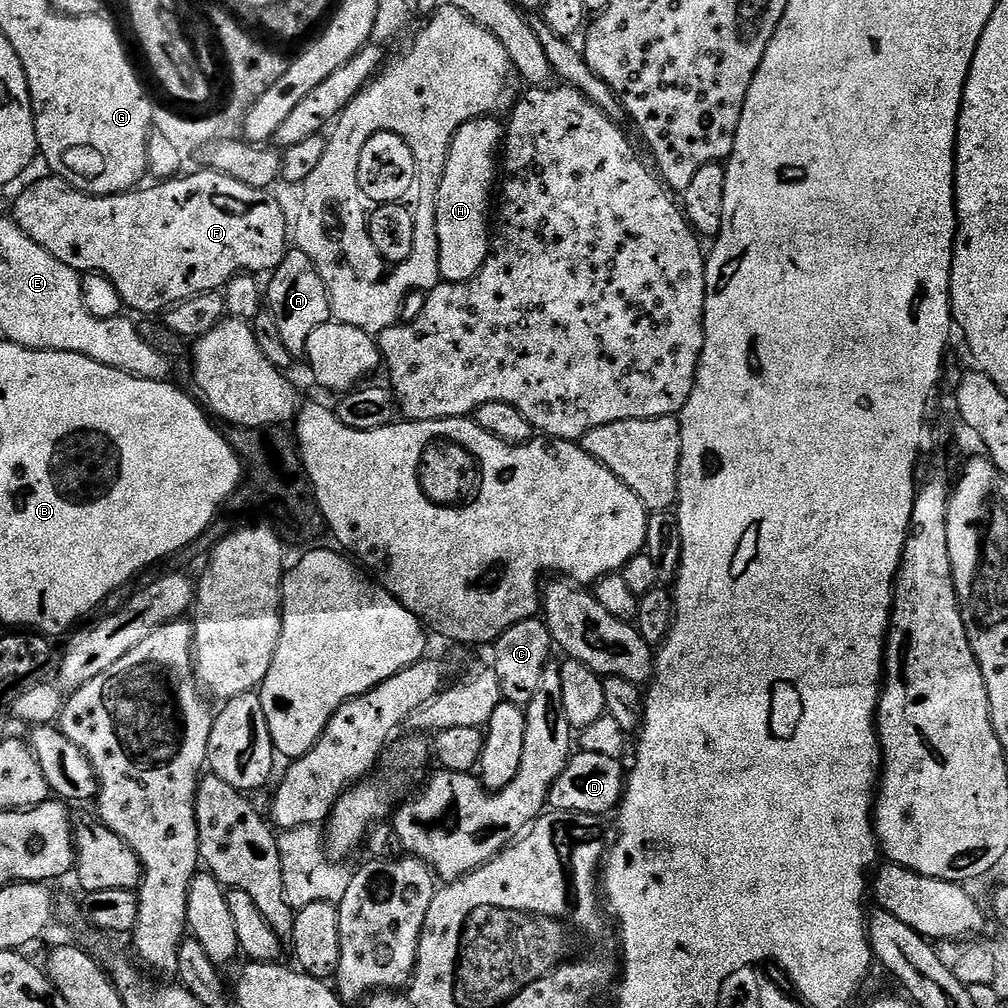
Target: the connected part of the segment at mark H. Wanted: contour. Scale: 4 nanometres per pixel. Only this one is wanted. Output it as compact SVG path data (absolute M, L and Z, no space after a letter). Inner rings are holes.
M482 116L478 120L471 120L466 122L458 130L458 134L454 134L452 139L452 145L448 151L448 157L446 158L446 166L444 167L444 173L440 179L440 185L438 186L438 194L436 195L436 233L438 234L438 266L440 267L440 278L441 281L450 284L464 284L470 278L474 278L482 270L482 266L486 262L488 253L490 251L490 228L488 232L488 223L493 223L494 220L494 204L492 208L492 191L497 191L498 188L498 157L502 152L502 145L506 139L506 128L503 123L500 124L499 119L493 118L492 116Z

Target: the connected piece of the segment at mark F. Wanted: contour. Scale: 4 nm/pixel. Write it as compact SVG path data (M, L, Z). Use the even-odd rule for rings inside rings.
M203 171L196 172L193 176L184 174L175 180L153 183L153 188L140 186L130 192L121 192L118 196L91 196L70 186L61 176L44 174L41 180L34 181L17 198L10 216L27 236L34 238L34 242L38 242L38 246L42 246L42 250L54 254L54 258L65 263L68 268L73 268L74 271L81 274L101 272L106 278L110 278L110 282L114 282L118 294L129 309L133 308L136 312L144 312L140 314L160 314L171 308L173 304L180 304L192 296L203 292L221 291L238 274L261 274L260 272L271 274L275 272L276 268L284 261L284 253L290 248L290 220L284 217L284 208L271 196L273 194L271 191L246 186L246 182L238 182L221 172Z

